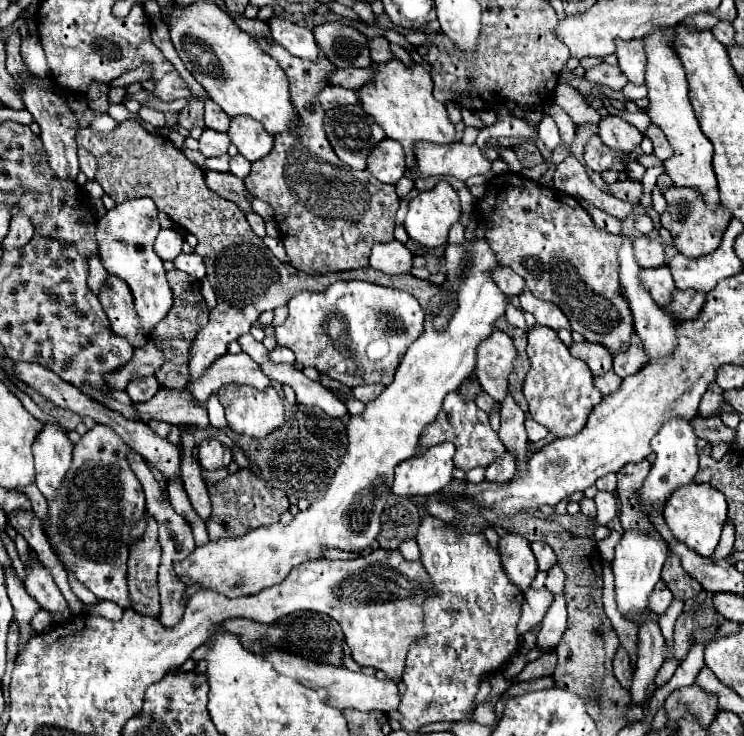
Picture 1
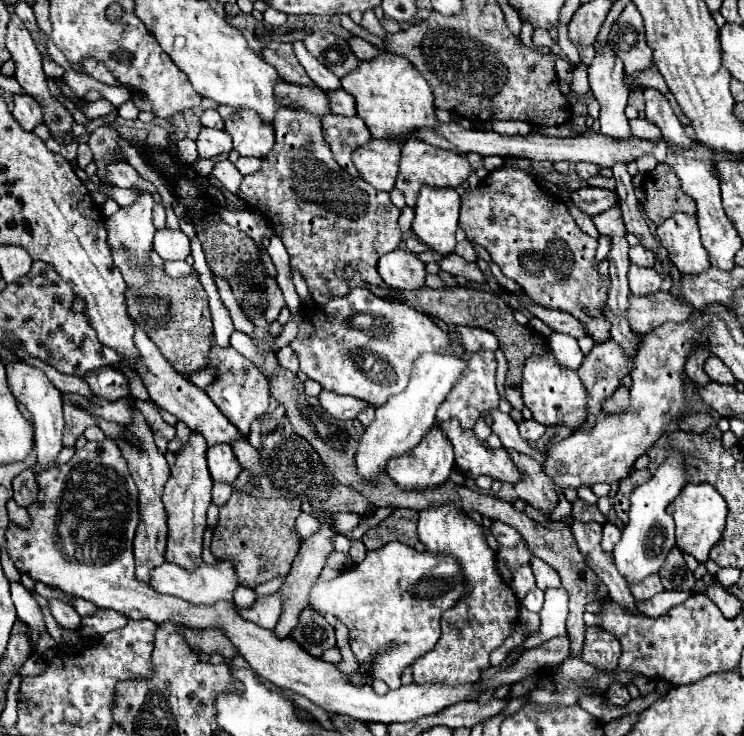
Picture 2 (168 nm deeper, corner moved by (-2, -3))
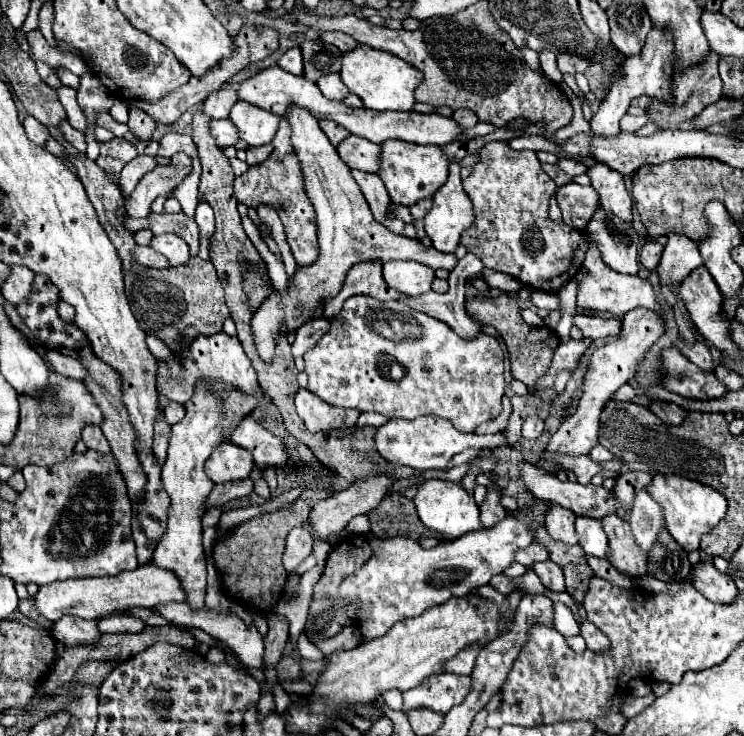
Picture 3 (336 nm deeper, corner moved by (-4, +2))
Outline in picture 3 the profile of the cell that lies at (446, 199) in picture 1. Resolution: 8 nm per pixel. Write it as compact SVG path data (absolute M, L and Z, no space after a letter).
M454 163L448 167L448 181L436 191L434 195L434 205L428 211L428 215L424 217L424 227L426 227L426 235L432 239L432 247L436 251L442 253L454 253L458 243L460 243L460 235L462 231L466 231L468 227L472 227L474 223L474 207L472 201L468 199L468 195L462 189L462 181L460 181L460 165Z

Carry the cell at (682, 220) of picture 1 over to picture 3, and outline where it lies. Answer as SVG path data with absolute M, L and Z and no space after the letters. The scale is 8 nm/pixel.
M668 235L668 243L664 247L662 259L656 267L660 283L672 287L672 283L680 283L688 277L688 273L702 265L702 257L698 253L698 245L684 235Z

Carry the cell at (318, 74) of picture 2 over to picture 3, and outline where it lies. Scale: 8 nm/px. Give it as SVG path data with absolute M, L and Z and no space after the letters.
M328 73L328 75L320 77L318 87L320 87L322 95L326 99L332 99L332 101L342 101L348 95L348 89L344 87L344 83L340 83L340 75L338 73Z

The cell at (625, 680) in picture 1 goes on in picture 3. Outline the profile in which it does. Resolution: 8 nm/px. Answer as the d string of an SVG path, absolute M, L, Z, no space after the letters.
M584 621L580 629L582 629L580 635L584 637L586 647L588 647L590 651L606 651L606 649L608 649L610 641L608 641L608 637L602 635L602 631L600 631L596 625L592 625L590 621Z

